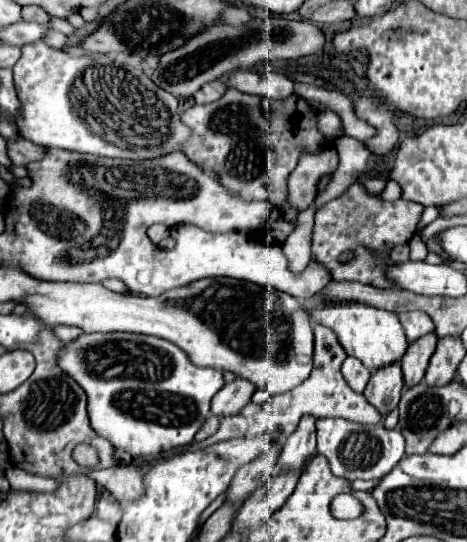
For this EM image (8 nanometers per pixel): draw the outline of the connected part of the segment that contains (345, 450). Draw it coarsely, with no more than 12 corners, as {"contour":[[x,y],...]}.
{"contour":[[318,418],[318,454],[348,480],[384,478],[404,436],[382,424]]}

